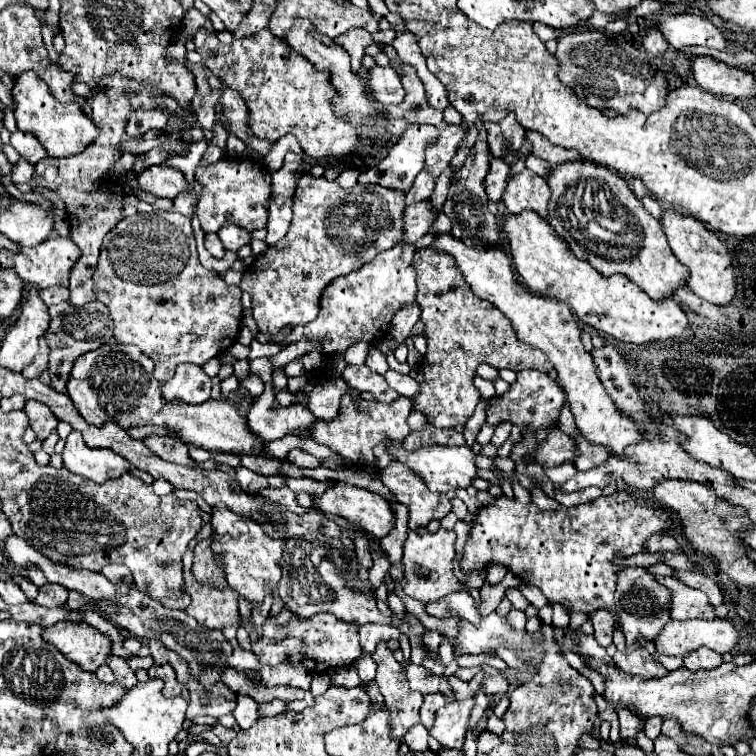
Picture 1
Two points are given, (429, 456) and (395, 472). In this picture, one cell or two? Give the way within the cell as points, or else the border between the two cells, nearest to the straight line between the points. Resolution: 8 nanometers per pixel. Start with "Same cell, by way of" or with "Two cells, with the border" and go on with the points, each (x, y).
Two cells, with the border (393, 460), (404, 463), (409, 469), (420, 475), (420, 478), (423, 478), (423, 481), (427, 484), (428, 490), (444, 495)

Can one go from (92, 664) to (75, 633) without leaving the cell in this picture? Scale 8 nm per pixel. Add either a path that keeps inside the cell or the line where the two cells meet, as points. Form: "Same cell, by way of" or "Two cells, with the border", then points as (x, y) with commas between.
Same cell, by way of (92, 665)

